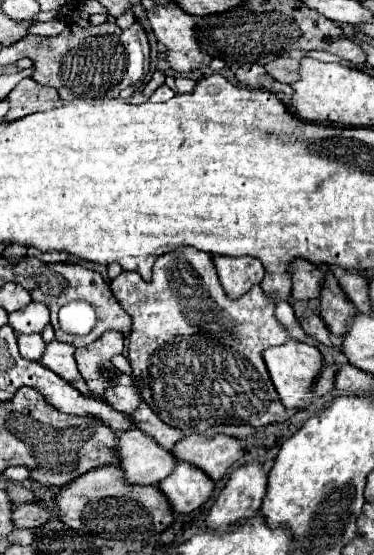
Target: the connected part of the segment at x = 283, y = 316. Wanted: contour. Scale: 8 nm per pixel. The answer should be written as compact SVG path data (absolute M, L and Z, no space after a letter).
M278 302L278 304L276 304L276 318L278 318L278 322L290 332L290 338L294 338L294 340L306 340L306 332L304 332L302 326L296 322L294 310L290 308L288 302Z

